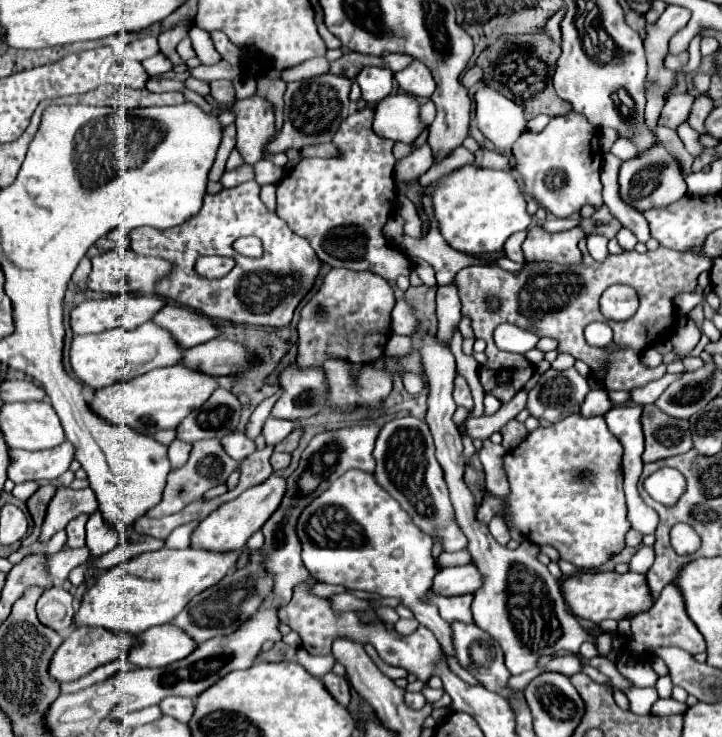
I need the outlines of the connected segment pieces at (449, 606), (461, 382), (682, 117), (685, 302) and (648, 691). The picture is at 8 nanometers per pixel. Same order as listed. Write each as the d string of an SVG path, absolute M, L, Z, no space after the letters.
M428 590L424 594L424 602L426 604L434 604L440 612L440 616L446 620L446 622L464 622L464 624L472 624L472 610L470 610L470 604L472 604L472 594L466 594L466 596L442 596L442 594L436 594L434 590Z
M458 374L456 380L454 380L454 392L452 392L452 396L454 396L454 402L456 402L458 406L466 406L468 410L472 410L470 386L468 386L468 382L466 382L466 378L464 378L462 374Z
M684 92L684 94L672 94L668 98L668 102L664 104L662 116L660 116L660 124L676 130L682 122L688 120L690 116L690 108L694 104L694 96Z
M679 294L676 296L676 307L682 314L688 314L695 306L701 304L706 295L684 295Z
M626 688L624 694L628 696L630 710L637 715L647 715L651 711L652 705L658 700L658 693L652 688Z

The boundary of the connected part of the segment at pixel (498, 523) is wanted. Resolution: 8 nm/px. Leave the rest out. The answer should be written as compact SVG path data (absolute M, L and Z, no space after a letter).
M499 515L495 516L490 523L488 524L488 528L492 536L495 538L497 542L502 545L507 545L510 541L510 531L503 521L503 518Z

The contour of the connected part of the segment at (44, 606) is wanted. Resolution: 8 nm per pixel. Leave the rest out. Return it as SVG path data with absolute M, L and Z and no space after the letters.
M54 586L48 588L38 604L36 604L36 614L38 620L56 630L63 639L67 638L72 632L72 618L74 618L74 606L72 606L72 594Z

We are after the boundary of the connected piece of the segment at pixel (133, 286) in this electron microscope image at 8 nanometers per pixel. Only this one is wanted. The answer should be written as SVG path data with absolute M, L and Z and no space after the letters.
M110 250L102 256L92 258L92 272L88 276L88 288L98 290L98 292L108 292L108 294L146 292L146 290L152 290L152 282L156 282L156 278L164 278L164 274L168 274L170 266L172 264L164 262L162 258L136 256L134 252L120 254L116 250Z

